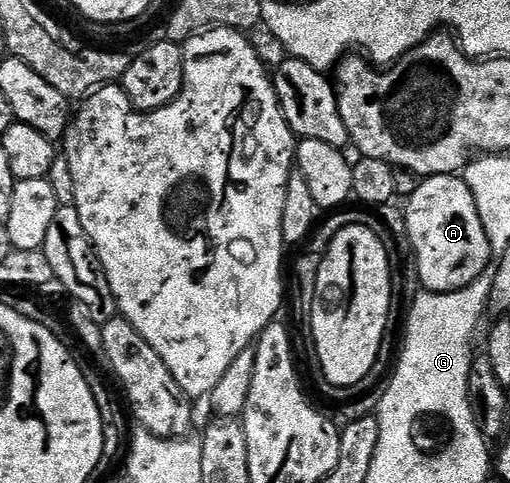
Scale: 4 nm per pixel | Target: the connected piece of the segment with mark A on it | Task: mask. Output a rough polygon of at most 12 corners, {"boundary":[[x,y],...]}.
{"boundary":[[462,177],[423,178],[406,199],[424,291],[488,273],[493,251]]}

